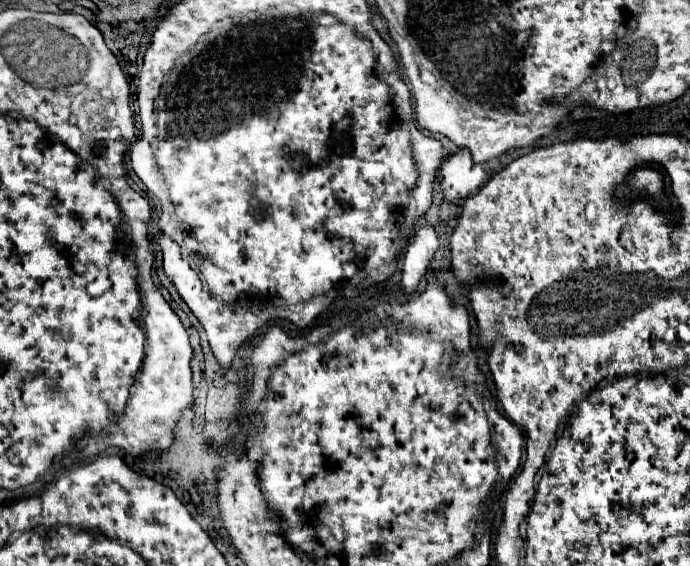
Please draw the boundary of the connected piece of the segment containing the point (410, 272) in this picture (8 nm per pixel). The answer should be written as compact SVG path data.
M422 224L416 228L414 236L408 240L404 270L402 270L402 286L404 292L414 292L420 278L430 270L432 256L438 248L438 236L432 226Z

